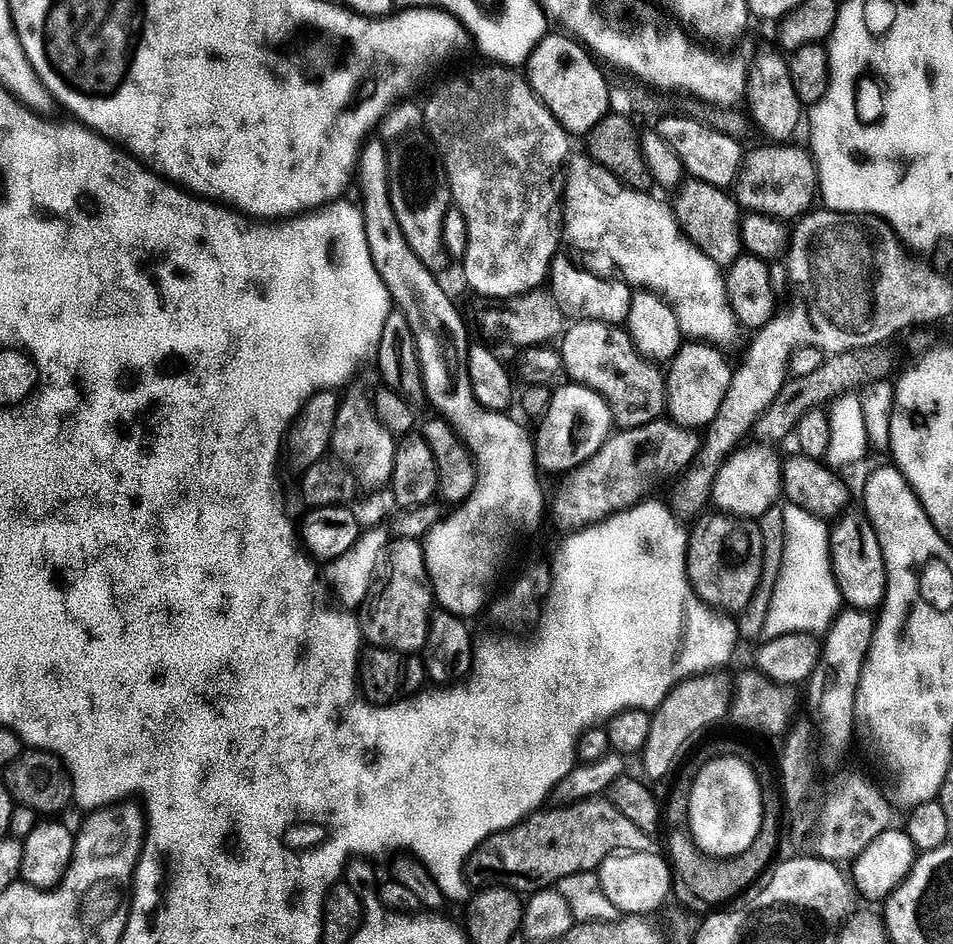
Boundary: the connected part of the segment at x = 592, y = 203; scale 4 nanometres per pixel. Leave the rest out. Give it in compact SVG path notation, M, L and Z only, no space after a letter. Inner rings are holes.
M587 162L588 164L580 164L572 173L569 171L568 176L568 188L566 184L566 236L572 239L572 244L576 248L581 248L584 252L605 252L610 259L616 260L616 264L620 267L619 275L623 279L627 280L629 284L633 286L639 286L644 290L659 290L670 303L670 307L673 312L676 313L676 320L680 324L679 331L688 335L687 339L692 342L706 342L715 339L718 336L720 338L728 338L738 332L738 325L736 322L736 315L730 305L728 305L728 291L724 286L726 279L725 273L719 266L714 263L710 258L706 258L706 254L702 254L702 250L698 250L698 246L694 246L691 240L685 236L680 224L676 221L676 214L671 203L663 204L660 200L655 200L655 195L646 192L635 192L633 188L627 188L627 186L617 178L617 176L611 176L605 169L601 168L599 164L595 162Z

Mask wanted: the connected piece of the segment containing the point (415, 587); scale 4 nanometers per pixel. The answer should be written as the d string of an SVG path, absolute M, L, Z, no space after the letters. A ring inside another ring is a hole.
M406 538L393 541L382 572L388 577L385 578L380 593L379 588L375 593L376 604L368 602L362 608L363 639L371 647L386 648L397 654L420 652L432 632L432 608L435 609L436 606L431 580L426 570L423 545L417 540Z

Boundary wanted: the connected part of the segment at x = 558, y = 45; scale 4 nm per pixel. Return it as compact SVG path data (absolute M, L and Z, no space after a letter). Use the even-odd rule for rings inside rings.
M549 34L532 51L526 65L526 77L540 101L573 137L584 138L604 116L609 115L610 85L600 73L601 65L579 40L568 34Z

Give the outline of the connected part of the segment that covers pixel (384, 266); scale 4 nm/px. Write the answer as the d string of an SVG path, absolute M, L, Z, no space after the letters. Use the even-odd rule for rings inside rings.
M369 139L361 149L360 161L357 164L357 185L360 184L360 192L362 194L362 202L360 201L360 209L364 215L364 225L366 226L367 245L370 247L371 257L374 258L375 268L378 270L383 279L384 284L388 288L388 292L398 294L404 292L400 286L396 286L394 282L416 282L420 280L430 280L433 271L424 267L418 256L414 254L410 248L410 244L406 240L406 236L402 233L402 228L398 225L397 215L394 214L392 199L389 196L388 182L388 151L385 141Z

